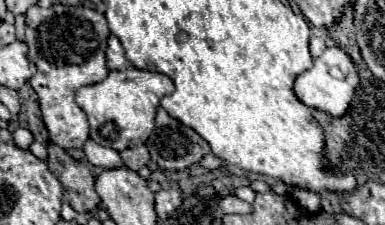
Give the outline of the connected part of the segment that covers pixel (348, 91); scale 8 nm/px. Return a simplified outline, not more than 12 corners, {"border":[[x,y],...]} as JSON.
{"border":[[328,47],[300,73],[294,93],[308,107],[342,117],[358,71]]}

